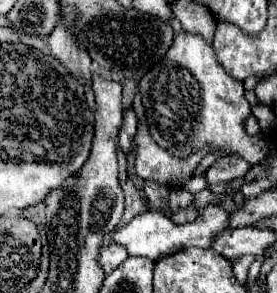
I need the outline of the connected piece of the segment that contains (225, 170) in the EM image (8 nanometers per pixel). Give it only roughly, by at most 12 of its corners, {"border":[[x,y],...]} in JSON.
{"border":[[230,155],[206,171],[208,183],[244,179],[250,165]]}

